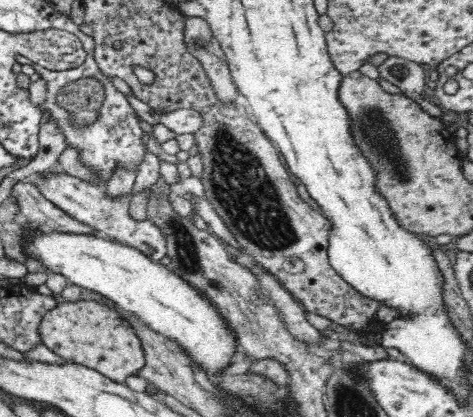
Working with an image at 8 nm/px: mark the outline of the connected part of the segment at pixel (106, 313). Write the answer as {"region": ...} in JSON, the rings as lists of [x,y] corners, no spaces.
{"region":[[[79,299],[74,303],[60,303],[56,309],[44,314],[38,331],[42,343],[56,355],[72,363],[96,369],[116,383],[124,384],[127,377],[144,367],[140,339],[134,335],[128,321],[120,317],[118,310],[114,311],[102,302]]]}

